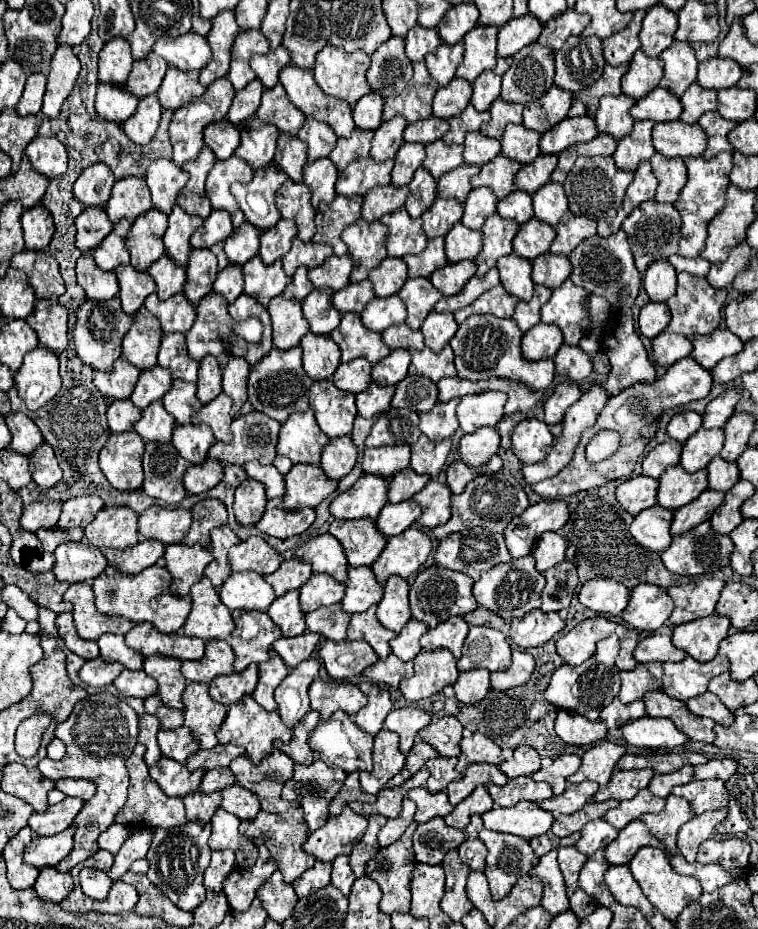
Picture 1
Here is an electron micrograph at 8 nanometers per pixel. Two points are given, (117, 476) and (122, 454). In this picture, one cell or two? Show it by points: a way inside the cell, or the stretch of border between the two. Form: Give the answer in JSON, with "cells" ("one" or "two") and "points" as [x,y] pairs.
{"cells":"one","points":[[117,465]]}

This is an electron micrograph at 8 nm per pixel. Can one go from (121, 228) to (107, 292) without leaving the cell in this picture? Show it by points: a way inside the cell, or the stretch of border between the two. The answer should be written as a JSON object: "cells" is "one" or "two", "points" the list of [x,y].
{"cells":"two","points":[[92,252],[95,264],[98,267],[100,267],[100,269],[103,269],[104,271],[115,271]]}

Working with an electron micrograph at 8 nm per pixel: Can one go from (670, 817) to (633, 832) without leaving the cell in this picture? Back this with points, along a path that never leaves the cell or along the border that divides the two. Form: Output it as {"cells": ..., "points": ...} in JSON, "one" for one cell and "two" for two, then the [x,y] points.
{"cells":"two","points":[[641,818],[644,825],[648,828],[649,834],[655,840],[660,840],[661,844],[664,844],[665,851]]}

